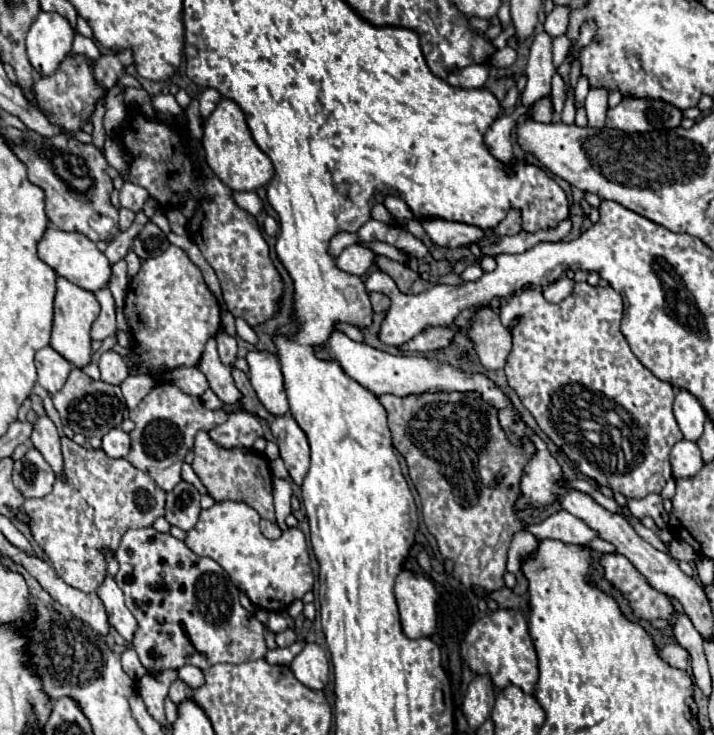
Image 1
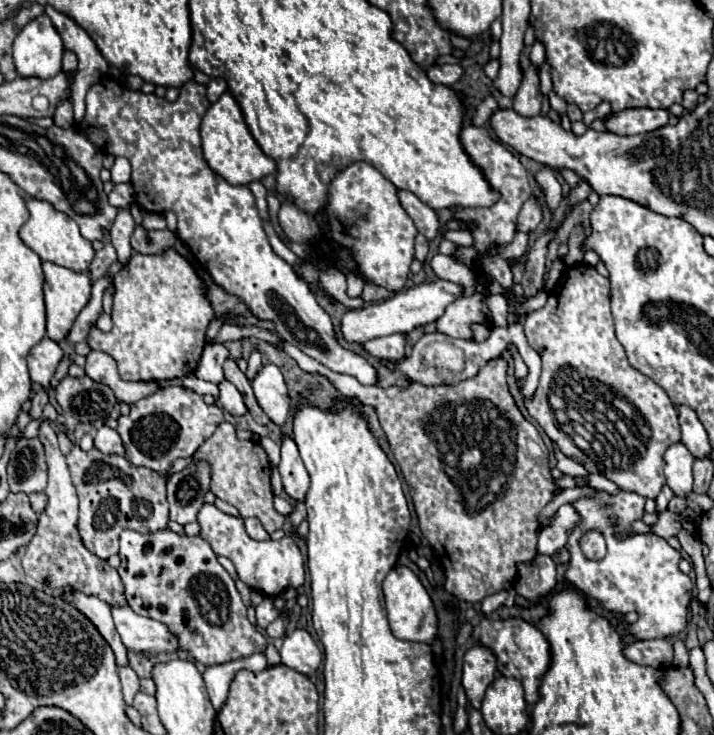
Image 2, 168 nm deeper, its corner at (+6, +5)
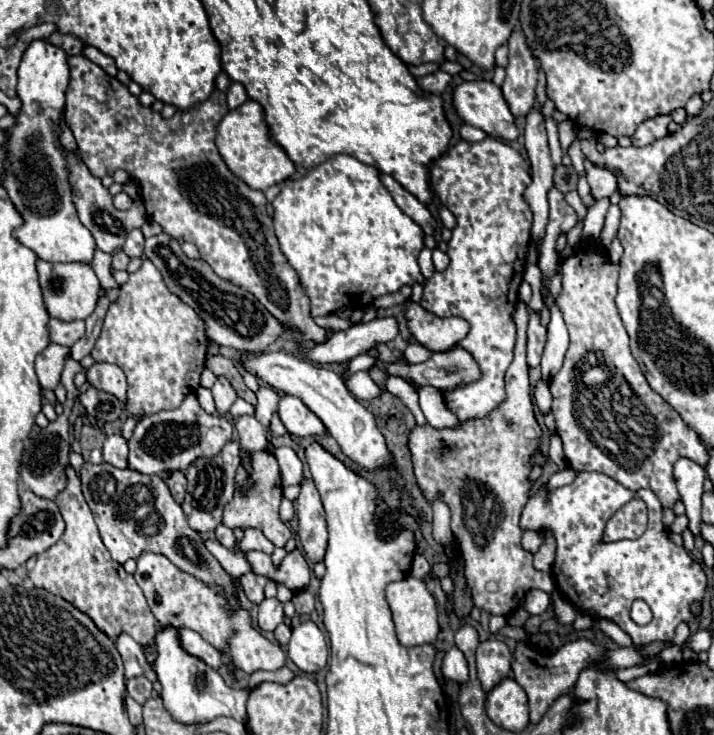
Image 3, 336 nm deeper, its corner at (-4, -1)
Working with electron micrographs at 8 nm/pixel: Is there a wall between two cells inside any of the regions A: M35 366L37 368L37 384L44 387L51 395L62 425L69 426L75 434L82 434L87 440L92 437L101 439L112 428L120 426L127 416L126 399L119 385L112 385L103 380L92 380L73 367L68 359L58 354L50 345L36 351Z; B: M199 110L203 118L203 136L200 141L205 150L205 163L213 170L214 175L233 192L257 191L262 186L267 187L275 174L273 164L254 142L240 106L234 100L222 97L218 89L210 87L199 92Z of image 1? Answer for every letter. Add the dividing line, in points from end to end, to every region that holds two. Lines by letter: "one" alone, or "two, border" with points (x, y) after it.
A: two, border (72, 366), (63, 385), (51, 395)
B: two, border (223, 97), (214, 108), (203, 119)

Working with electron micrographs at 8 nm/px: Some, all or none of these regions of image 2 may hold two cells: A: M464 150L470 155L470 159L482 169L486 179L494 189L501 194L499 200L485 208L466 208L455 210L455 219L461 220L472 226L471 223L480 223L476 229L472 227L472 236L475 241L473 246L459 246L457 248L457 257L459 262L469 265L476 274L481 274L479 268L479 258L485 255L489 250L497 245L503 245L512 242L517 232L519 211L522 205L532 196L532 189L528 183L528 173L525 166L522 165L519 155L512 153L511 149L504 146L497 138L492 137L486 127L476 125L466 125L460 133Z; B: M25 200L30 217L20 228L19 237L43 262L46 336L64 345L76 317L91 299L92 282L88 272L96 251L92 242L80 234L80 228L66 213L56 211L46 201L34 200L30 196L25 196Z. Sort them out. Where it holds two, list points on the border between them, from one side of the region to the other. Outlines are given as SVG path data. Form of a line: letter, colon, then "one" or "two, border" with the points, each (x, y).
A: one
B: two, border (43, 262), (47, 260), (65, 266), (75, 272), (87, 273)

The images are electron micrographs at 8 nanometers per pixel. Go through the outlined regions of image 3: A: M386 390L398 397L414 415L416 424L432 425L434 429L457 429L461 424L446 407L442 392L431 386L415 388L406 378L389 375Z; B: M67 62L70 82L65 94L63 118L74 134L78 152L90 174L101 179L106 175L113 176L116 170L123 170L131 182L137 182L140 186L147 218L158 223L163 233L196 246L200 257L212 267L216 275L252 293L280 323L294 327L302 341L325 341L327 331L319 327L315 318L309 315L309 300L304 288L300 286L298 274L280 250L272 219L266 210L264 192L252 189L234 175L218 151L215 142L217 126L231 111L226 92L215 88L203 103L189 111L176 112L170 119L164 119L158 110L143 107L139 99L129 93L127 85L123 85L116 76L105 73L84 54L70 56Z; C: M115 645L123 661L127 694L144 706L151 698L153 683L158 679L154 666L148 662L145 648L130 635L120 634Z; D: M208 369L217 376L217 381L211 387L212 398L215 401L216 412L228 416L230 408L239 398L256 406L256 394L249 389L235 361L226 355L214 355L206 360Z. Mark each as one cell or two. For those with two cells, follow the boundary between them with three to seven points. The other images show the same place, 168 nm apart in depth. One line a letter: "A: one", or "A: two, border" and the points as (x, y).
A: two, border (416, 388), (418, 405), (427, 423)
B: one
C: two, border (125, 680), (133, 676), (142, 675), (152, 683)
D: two, border (217, 377), (223, 376), (239, 397)

